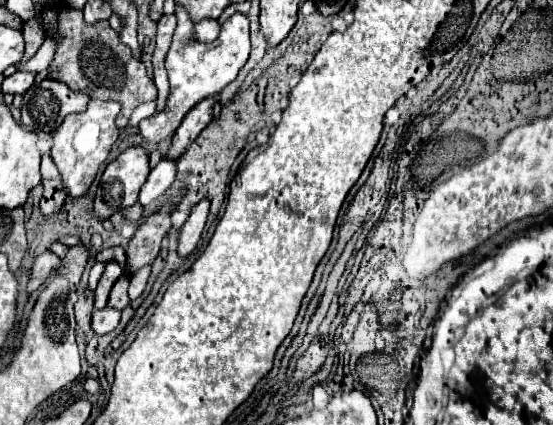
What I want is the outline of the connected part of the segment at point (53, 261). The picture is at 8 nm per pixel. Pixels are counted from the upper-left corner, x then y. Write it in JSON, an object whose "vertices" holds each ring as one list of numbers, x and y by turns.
{"vertices":[[38,255,34,259,34,265,32,265,32,273,30,273,30,281,28,281,28,287,26,287,26,293,30,295,32,291,36,291,54,271,60,271,60,259,56,255]]}

